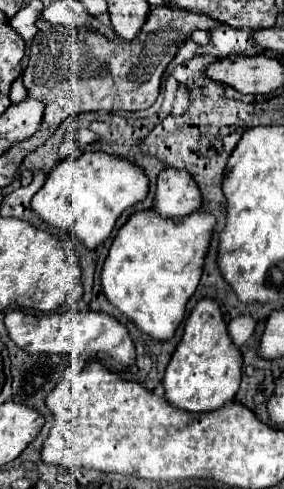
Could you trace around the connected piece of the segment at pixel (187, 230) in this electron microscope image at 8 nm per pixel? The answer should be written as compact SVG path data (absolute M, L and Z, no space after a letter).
M154 208L134 212L128 222L118 230L108 258L104 262L102 270L102 290L106 298L122 312L126 314L142 332L150 334L156 340L168 340L172 338L174 330L184 318L186 302L194 294L200 276L204 258L210 246L212 230L216 226L216 218L212 214L206 214L204 210L198 210L194 214L188 214L186 218L162 218Z

